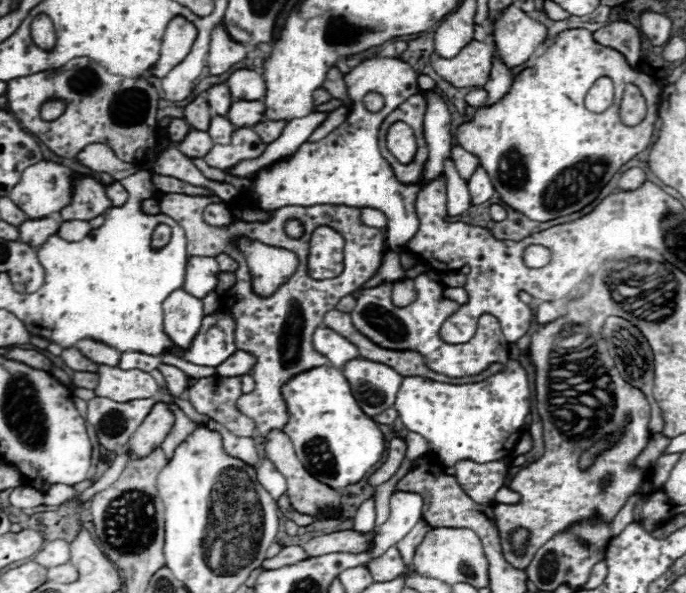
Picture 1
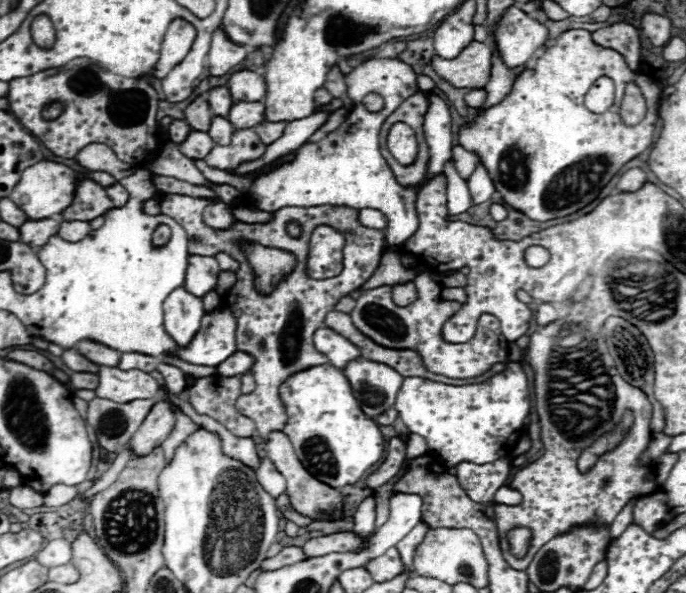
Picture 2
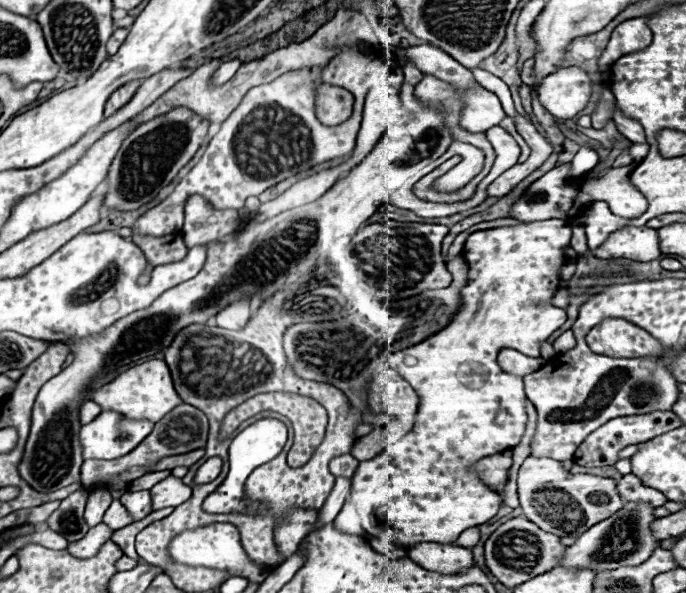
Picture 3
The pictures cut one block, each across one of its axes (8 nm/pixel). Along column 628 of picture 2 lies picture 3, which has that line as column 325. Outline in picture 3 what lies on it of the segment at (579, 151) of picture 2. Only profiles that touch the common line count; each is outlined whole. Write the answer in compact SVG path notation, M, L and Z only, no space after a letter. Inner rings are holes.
M342 52L334 56L320 74L310 70L288 72L270 84L250 88L238 108L222 122L220 132L208 142L202 160L180 180L166 200L136 220L132 232L148 236L166 236L178 232L184 222L184 204L194 194L206 198L212 208L240 210L248 196L258 196L266 188L292 174L298 174L300 170L308 170L320 162L352 154L362 120L362 94L368 92L368 86L364 84L366 68L372 62L374 60L364 54ZM314 82L340 86L352 92L354 112L346 122L340 126L324 126L316 120L312 90Z

